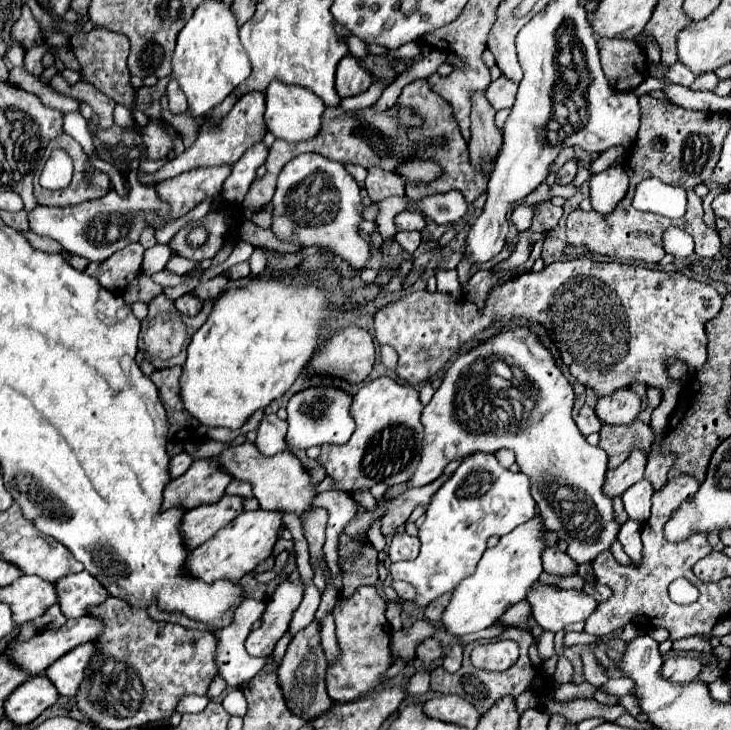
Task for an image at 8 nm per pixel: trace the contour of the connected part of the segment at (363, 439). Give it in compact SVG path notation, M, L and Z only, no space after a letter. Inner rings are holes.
M387 376L367 382L353 396L351 416L357 426L351 440L343 446L323 444L321 454L317 456L317 462L333 480L333 490L353 494L361 488L371 488L377 482L395 486L409 480L421 460L421 410L423 404L419 402L419 394L413 386L403 386Z

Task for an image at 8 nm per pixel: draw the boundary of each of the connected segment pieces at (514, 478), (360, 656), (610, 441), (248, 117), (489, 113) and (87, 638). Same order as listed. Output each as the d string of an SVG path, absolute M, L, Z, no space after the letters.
M473 454L453 472L427 506L425 522L419 528L419 556L413 562L391 564L391 576L393 580L413 584L417 590L413 604L425 608L431 600L451 592L463 578L475 572L493 534L503 536L533 516L535 500L529 494L529 478L503 468L493 454Z
M361 586L353 596L337 600L333 616L337 626L337 644L341 652L337 660L327 668L327 694L333 702L351 702L365 696L381 684L381 676L391 666L391 626L385 620L385 608L385 600L377 594L373 586Z
M635 420L629 426L603 424L599 436L601 436L599 448L603 448L609 456L609 470L625 462L633 448L643 450L648 456L651 452L651 444L655 440L651 426L641 420Z
M249 92L241 96L235 106L217 122L211 122L211 116L207 116L199 128L197 140L185 148L183 154L177 154L173 160L169 160L163 168L159 168L153 174L145 174L141 168L137 168L137 180L145 184L159 184L163 180L169 180L177 174L189 172L193 168L207 168L207 166L221 166L221 164L235 164L247 148L251 148L255 142L263 140L265 134L265 122L263 122L263 112L265 112L265 96L263 92Z
M483 92L471 94L471 140L469 140L469 152L471 152L471 164L481 170L481 158L497 156L501 148L501 130L495 126L495 110L485 98Z
M81 616L81 618L75 618L75 620L67 620L65 626L61 626L59 630L45 630L45 632L39 632L37 636L33 636L33 640L15 642L13 648L7 652L7 656L9 656L9 660L13 664L17 664L17 668L27 670L27 672L33 672L33 676L37 676L47 666L51 666L55 660L59 660L69 650L73 650L75 646L85 644L85 642L91 642L91 640L97 640L97 636L103 630L101 624L103 622L97 620L97 618L93 618L93 616Z

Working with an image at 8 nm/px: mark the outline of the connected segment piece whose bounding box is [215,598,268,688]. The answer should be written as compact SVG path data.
M245 598L245 600L241 602L241 606L233 612L231 624L225 626L225 630L221 628L221 632L217 632L217 656L215 656L217 668L219 668L221 678L223 678L231 688L237 688L237 686L241 686L243 682L251 680L267 662L268 657L253 658L253 656L249 656L247 650L245 650L245 646L243 646L247 634L251 632L253 622L257 622L257 620L261 618L263 610L265 610L265 604L263 604L263 602L253 600L253 598Z

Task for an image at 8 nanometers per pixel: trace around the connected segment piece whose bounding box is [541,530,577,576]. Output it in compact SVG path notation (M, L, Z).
M545 530L545 542L547 542L547 548L545 552L541 554L541 560L543 560L543 570L549 572L549 574L557 574L557 576L565 576L565 574L575 574L577 572L577 564L561 550L555 550L557 548L557 534Z

